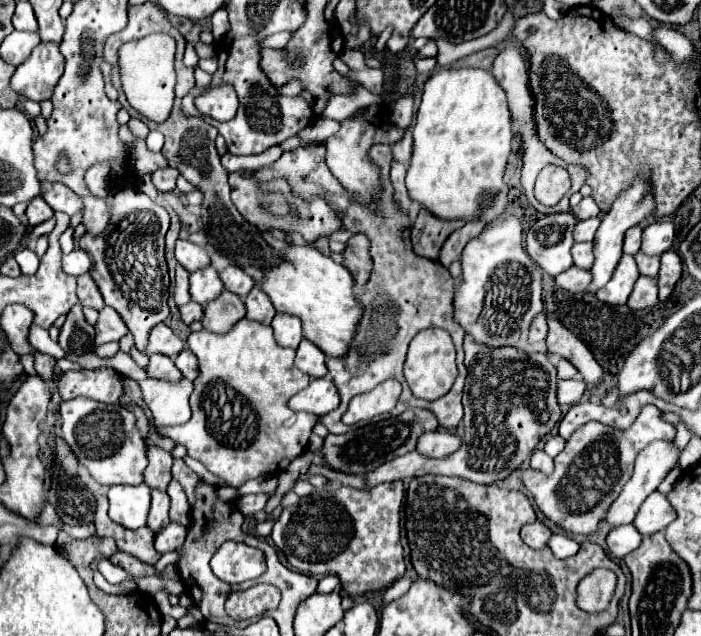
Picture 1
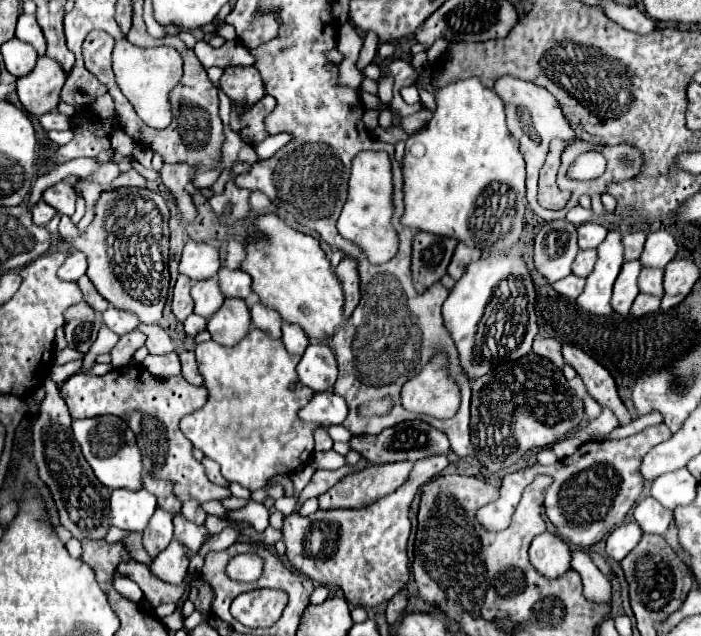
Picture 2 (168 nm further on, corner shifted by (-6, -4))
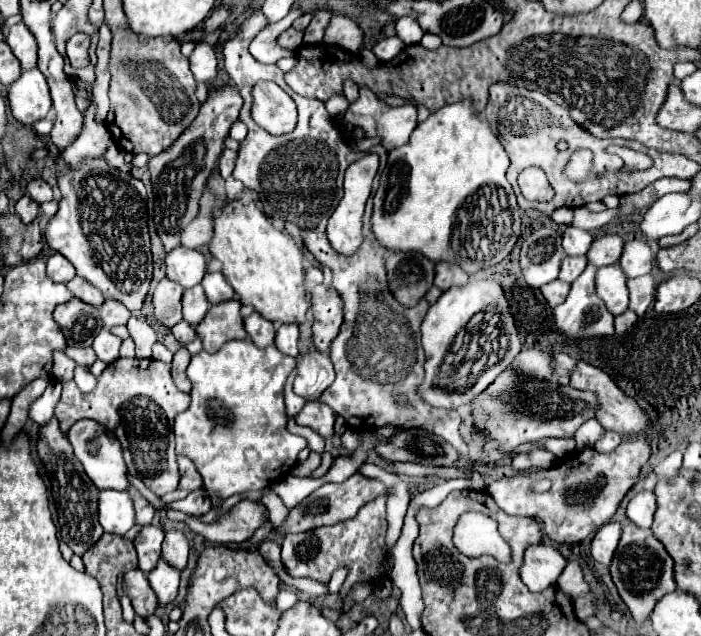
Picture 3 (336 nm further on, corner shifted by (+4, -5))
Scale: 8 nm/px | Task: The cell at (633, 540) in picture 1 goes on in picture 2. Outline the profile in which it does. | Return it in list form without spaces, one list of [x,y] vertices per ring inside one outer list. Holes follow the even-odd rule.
[[[635,521],[615,527],[611,531],[611,535],[607,537],[607,555],[615,561],[625,559],[627,553],[639,543],[641,535],[643,535],[643,531],[639,529],[639,525]]]

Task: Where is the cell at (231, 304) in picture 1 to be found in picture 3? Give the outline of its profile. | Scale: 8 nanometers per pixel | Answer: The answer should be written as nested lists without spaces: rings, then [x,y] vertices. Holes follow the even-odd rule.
[[[239,300],[213,304],[209,308],[207,316],[197,326],[197,336],[203,340],[203,348],[207,352],[211,354],[217,352],[229,340],[247,338],[239,308],[241,308]]]

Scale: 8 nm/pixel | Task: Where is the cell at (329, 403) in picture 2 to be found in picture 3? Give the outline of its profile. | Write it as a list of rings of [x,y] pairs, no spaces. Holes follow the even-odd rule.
[[[311,400],[295,416],[295,422],[299,426],[313,428],[323,438],[331,438],[333,436],[333,424],[335,424],[335,412],[327,404],[323,404],[321,400]]]

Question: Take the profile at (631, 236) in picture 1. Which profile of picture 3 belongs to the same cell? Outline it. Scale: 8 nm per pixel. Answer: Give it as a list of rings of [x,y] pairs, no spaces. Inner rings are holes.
[[[611,234],[601,236],[601,238],[597,238],[597,240],[591,244],[591,248],[589,248],[589,252],[587,252],[587,260],[593,262],[597,268],[615,264],[615,262],[619,262],[619,258],[621,258],[623,244],[625,244],[625,242],[623,242],[619,236],[611,236]]]

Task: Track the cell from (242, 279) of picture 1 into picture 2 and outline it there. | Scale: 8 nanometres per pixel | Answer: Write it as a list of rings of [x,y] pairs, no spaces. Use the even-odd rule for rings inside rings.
[[[221,267],[219,269],[219,287],[225,297],[245,299],[251,293],[251,277],[241,269],[231,271],[231,269]]]

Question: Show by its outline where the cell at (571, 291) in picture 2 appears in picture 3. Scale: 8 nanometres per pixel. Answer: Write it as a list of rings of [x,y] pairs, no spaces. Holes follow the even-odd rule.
[[[553,280],[553,282],[545,284],[545,286],[541,286],[541,292],[543,292],[543,296],[547,298],[547,302],[549,302],[551,306],[557,306],[557,304],[565,302],[565,298],[567,298],[567,294],[569,294],[569,288],[571,288],[569,282]]]

